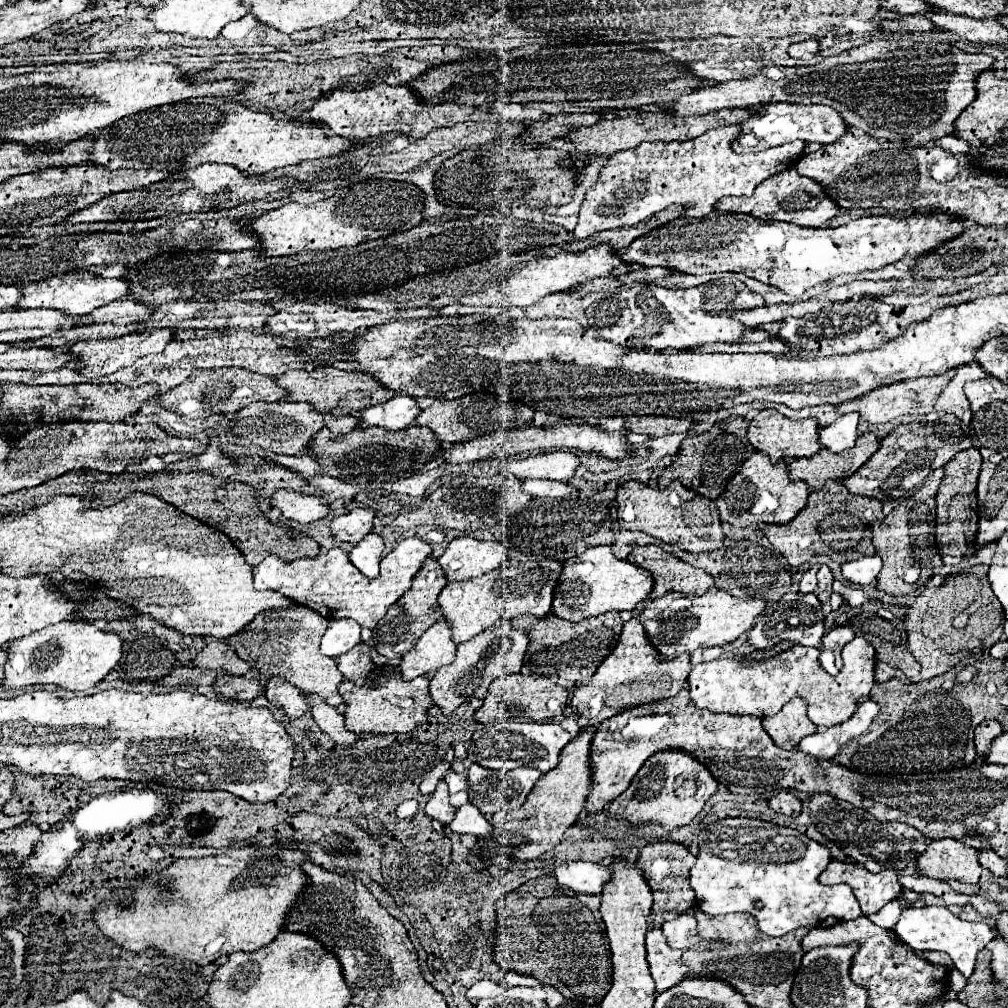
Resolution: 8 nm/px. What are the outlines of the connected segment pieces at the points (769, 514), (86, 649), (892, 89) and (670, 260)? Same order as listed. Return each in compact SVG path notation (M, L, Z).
M754 451L740 467L740 471L728 481L720 499L716 499L720 519L734 525L764 525L764 523L788 523L796 517L796 513L806 505L808 485L800 481L792 481L788 477L788 463L780 459L774 463L762 451Z
M64 621L12 641L8 653L4 665L4 685L8 689L54 683L70 691L86 691L98 685L118 665L124 645L116 633L102 631L90 621Z
M868 41L860 47L844 51L840 55L828 57L816 65L800 65L800 67L782 67L772 65L764 67L762 73L742 79L742 81L726 81L702 87L692 95L684 95L682 99L672 103L674 115L698 115L710 113L718 109L734 109L734 107L756 107L762 103L786 101L786 103L822 103L834 107L848 125L862 129L870 137L888 139L888 141L904 141L914 145L936 143L946 135L954 135L954 123L958 115L974 101L976 97L976 79L982 71L990 69L994 59L984 53L964 53L948 43L912 43L912 41Z
M712 211L706 217L674 219L638 237L620 257L638 265L660 265L682 273L704 275L714 271L744 273L762 283L776 285L790 295L802 297L814 285L846 273L876 271L902 257L922 257L924 253L952 241L964 233L964 219L948 213L910 217L860 217L840 227L796 227L792 223L762 221L744 213Z

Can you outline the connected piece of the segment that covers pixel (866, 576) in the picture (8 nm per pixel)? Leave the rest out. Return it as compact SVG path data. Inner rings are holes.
M874 553L874 555L868 555L868 557L860 557L856 561L844 563L842 575L844 575L844 579L848 579L852 583L870 585L876 579L880 567L882 567L882 559Z

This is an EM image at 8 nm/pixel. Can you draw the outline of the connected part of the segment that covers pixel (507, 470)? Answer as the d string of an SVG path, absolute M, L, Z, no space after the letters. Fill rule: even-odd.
M554 451L542 453L536 457L526 457L518 461L510 461L500 466L504 477L516 475L518 479L534 477L534 479L554 479L554 481L570 481L580 467L580 459L572 451Z

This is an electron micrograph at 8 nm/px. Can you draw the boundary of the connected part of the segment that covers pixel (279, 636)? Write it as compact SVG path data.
M290 607L258 613L256 619L238 635L226 639L236 653L262 675L282 675L300 689L300 681L320 681L320 675L340 675L336 659L320 653L320 639L326 631L326 617L308 607Z

